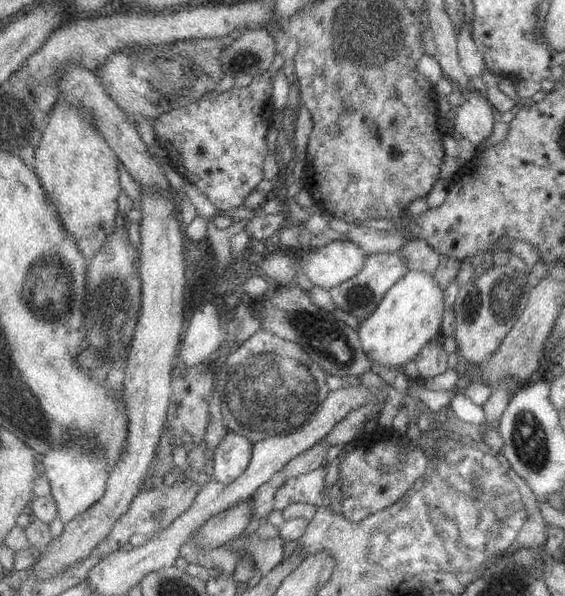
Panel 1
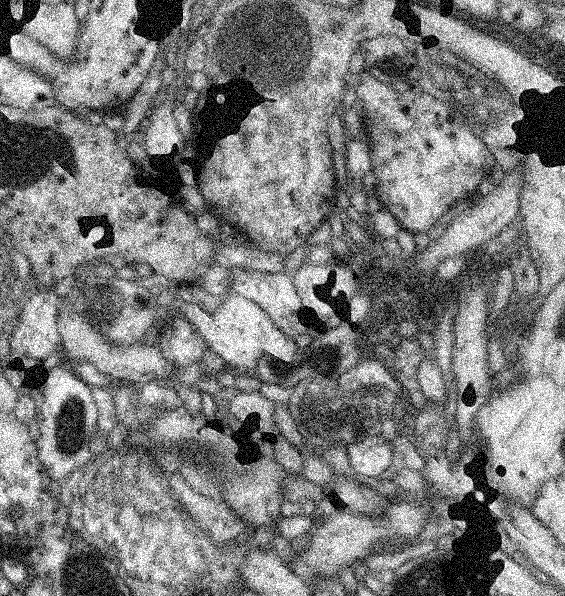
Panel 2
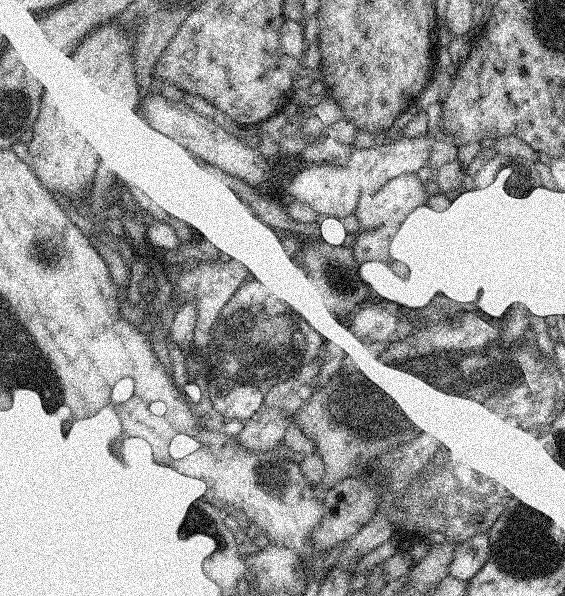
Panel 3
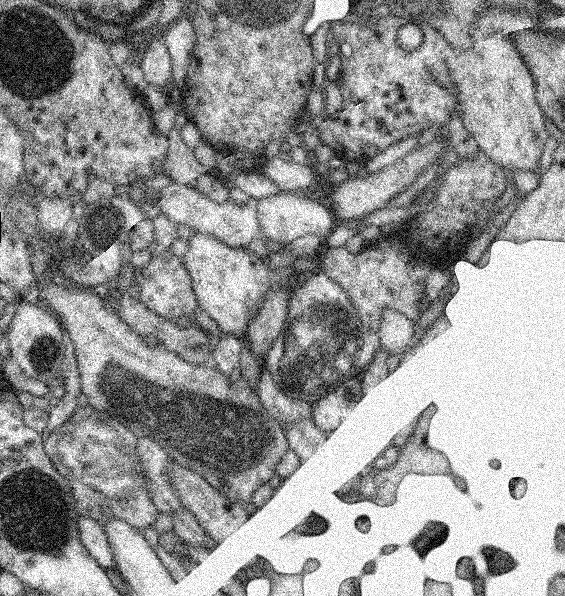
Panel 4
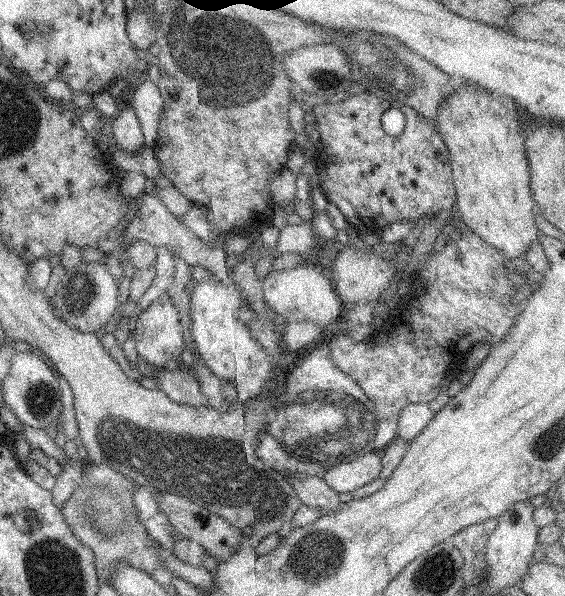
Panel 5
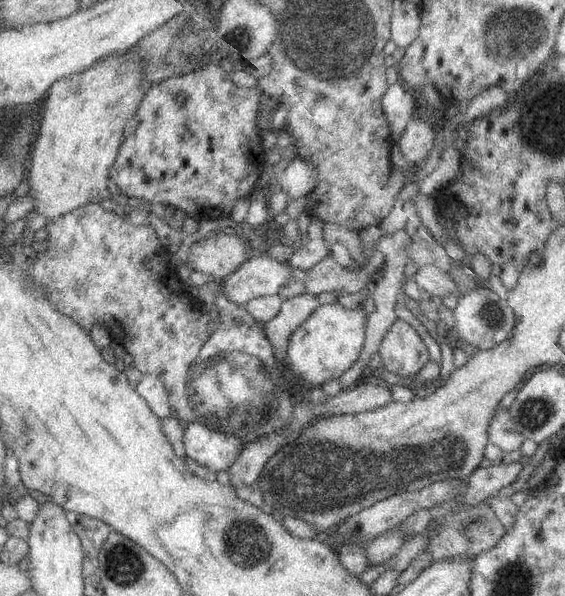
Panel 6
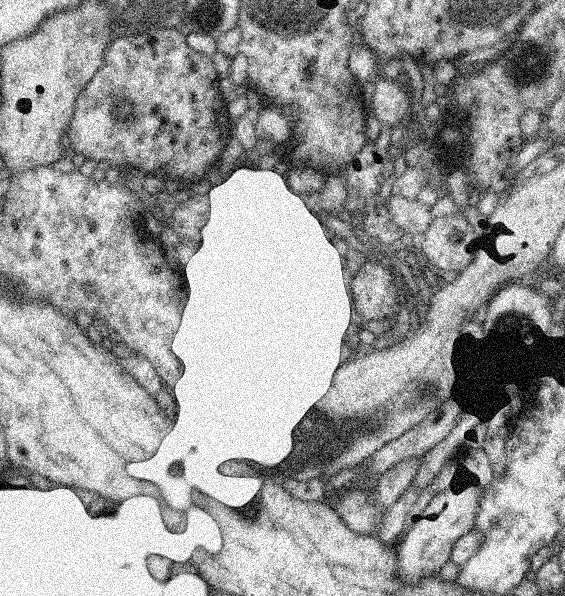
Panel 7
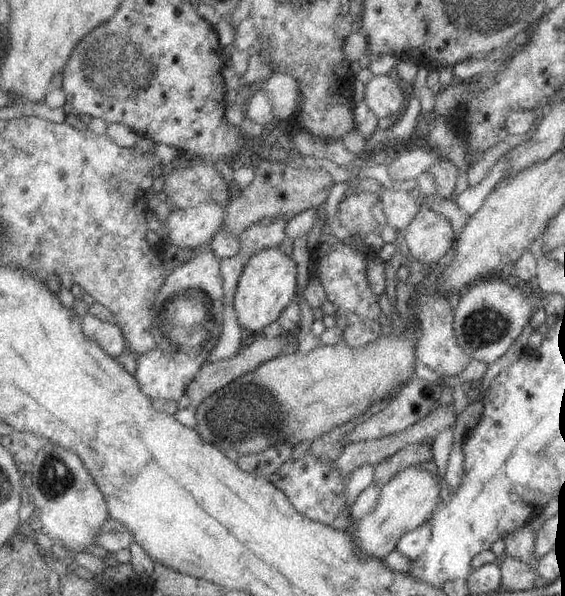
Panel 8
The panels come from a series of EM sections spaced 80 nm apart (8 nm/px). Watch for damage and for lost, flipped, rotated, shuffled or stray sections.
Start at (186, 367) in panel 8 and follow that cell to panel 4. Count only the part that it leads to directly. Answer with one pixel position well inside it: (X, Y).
(333, 412)

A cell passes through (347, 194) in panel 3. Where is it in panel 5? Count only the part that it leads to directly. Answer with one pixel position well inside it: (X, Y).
(297, 294)

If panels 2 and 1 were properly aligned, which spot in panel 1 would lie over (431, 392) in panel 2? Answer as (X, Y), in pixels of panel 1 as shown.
(191, 363)

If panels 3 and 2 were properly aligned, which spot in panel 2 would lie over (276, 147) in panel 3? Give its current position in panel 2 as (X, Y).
(381, 251)

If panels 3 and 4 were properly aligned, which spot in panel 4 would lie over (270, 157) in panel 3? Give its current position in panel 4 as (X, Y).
(345, 188)

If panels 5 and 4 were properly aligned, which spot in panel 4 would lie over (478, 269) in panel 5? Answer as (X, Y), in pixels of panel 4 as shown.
(478, 176)

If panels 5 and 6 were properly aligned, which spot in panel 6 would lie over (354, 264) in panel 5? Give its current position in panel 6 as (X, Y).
(214, 246)

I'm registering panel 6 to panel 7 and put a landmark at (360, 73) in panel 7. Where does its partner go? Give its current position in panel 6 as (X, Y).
(389, 116)

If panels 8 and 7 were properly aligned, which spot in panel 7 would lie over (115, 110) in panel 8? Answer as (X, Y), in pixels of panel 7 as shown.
(126, 154)

